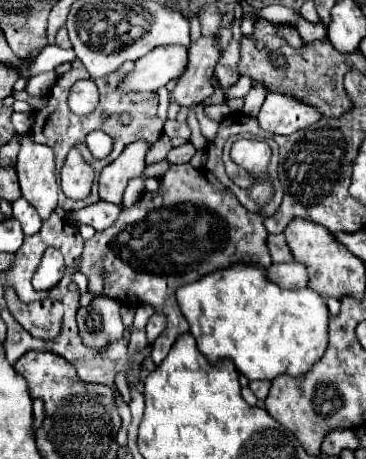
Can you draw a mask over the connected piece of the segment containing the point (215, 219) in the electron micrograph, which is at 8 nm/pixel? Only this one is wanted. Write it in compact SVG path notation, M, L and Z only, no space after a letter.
M169 164L167 172L159 178L159 182L161 182L161 186L159 186L161 192L159 190L153 194L145 192L131 208L125 208L121 212L121 216L117 218L117 222L113 226L109 226L107 230L95 232L95 236L85 242L85 248L83 248L83 254L81 254L77 267L77 272L88 277L87 288L95 298L109 296L109 298L125 302L125 304L151 306L157 314L165 314L167 328L153 342L151 358L155 364L163 362L163 358L167 356L167 352L171 350L171 346L179 334L189 332L189 324L183 318L183 314L175 302L175 290L179 286L199 280L201 276L205 276L213 270L227 268L237 262L253 262L253 264L261 264L265 268L271 266L271 254L269 254L269 246L267 246L269 232L263 226L263 222L265 222L263 218L271 216L279 208L281 196L283 196L283 188L277 182L275 200L267 208L263 208L259 214L249 212L237 200L237 196L213 176L213 172L209 172L209 170L201 172L201 168L193 168L191 164Z

